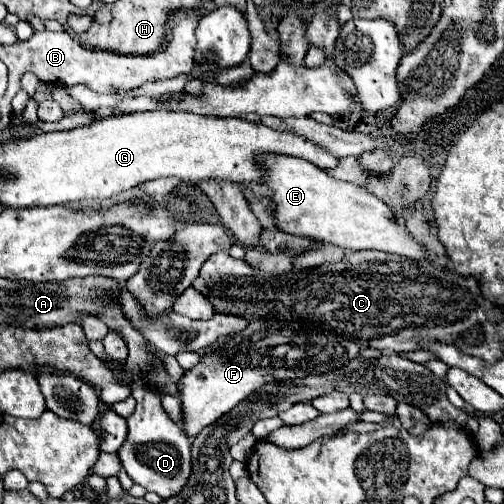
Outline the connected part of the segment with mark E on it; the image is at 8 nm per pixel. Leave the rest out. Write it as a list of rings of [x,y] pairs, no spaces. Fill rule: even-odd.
[[[263,157],[263,169],[267,173],[261,181],[271,189],[279,231],[327,241],[349,251],[377,249],[409,259],[425,259],[425,249],[393,219],[391,209],[363,187],[333,179],[323,169],[297,157]]]

